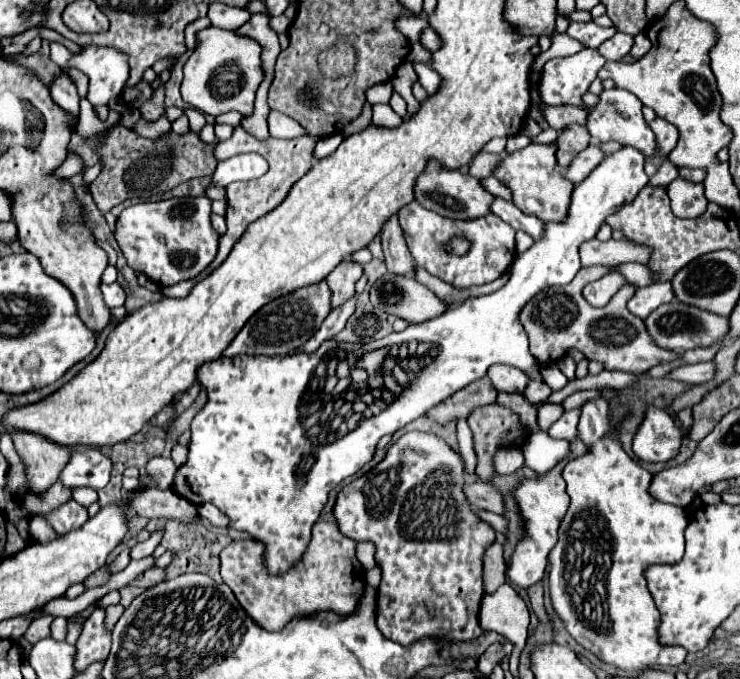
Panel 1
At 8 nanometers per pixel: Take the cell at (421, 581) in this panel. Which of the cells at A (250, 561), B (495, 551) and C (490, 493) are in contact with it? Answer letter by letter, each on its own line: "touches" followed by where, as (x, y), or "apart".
A: touches (344, 534)
B: touches (482, 565)
C: touches (466, 497)

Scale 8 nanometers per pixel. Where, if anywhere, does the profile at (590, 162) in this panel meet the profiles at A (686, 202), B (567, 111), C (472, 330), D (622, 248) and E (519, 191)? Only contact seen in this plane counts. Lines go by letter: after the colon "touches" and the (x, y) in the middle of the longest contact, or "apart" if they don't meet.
A: apart
B: apart
C: touches (590, 171)
D: apart
E: touches (568, 179)

